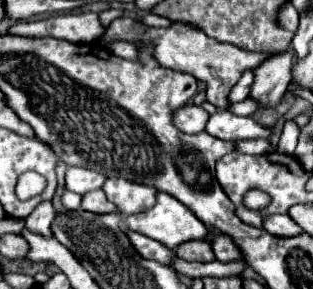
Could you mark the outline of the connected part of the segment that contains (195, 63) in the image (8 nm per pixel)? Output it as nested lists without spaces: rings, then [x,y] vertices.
[[[172,23],[170,27],[158,27],[158,29],[154,27],[150,41],[154,43],[152,57],[158,61],[158,65],[188,73],[198,81],[206,83],[206,101],[210,101],[218,109],[228,108],[228,93],[242,77],[242,73],[254,71],[262,61],[270,57],[270,53],[262,51],[238,53],[238,49],[232,43],[218,43],[216,39],[204,35],[200,29],[190,27],[188,23]]]

